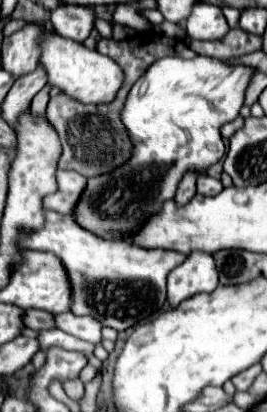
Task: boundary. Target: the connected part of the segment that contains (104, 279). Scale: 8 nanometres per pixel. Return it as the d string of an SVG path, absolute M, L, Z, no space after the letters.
M51 210L45 214L45 228L29 238L21 238L21 246L27 250L47 250L57 254L65 264L73 286L71 312L79 316L89 314L117 332L159 314L167 298L167 274L187 258L171 250L145 250L129 242L99 238L97 234L91 234L91 230L83 230L83 226L79 226L71 216Z

